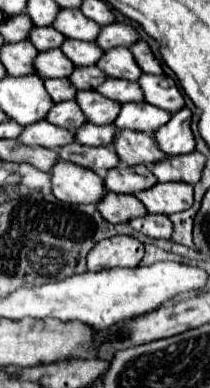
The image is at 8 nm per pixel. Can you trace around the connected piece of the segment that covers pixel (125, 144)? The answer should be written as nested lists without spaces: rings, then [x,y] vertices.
[[[129,129],[119,131],[113,147],[125,165],[153,165],[167,157],[163,151],[159,151],[159,145],[155,145],[151,135]]]

